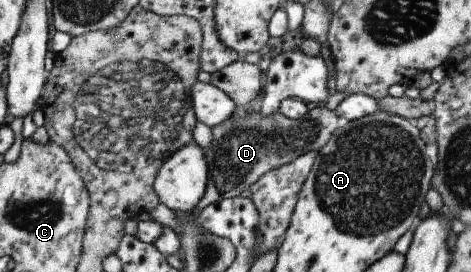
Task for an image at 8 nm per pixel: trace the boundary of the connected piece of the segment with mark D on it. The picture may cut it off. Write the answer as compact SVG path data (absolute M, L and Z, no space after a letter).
M318 105L297 119L286 118L279 110L267 115L238 110L226 121L211 126L209 146L201 148L207 162L207 181L196 212L206 204L238 197L242 190L249 190L249 186L269 170L292 162L308 151L318 151L339 123L341 121L334 111Z

